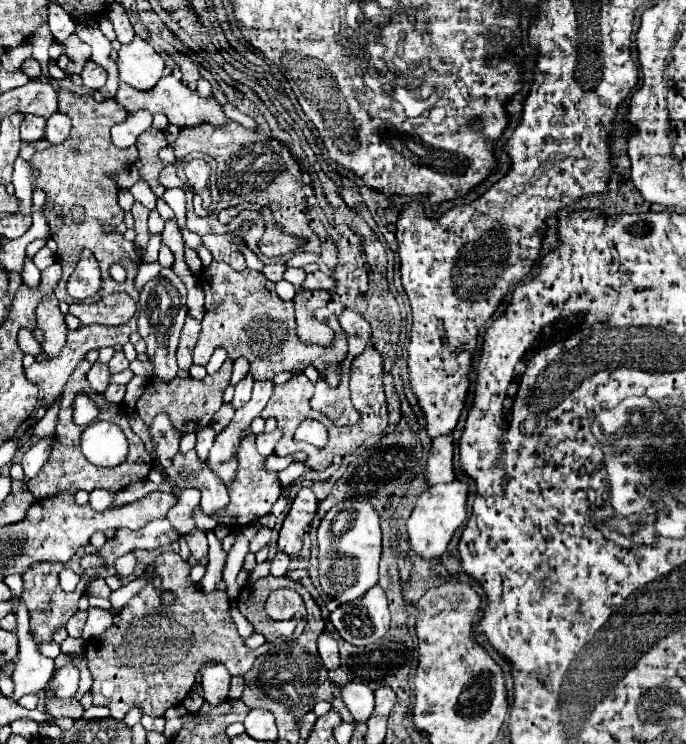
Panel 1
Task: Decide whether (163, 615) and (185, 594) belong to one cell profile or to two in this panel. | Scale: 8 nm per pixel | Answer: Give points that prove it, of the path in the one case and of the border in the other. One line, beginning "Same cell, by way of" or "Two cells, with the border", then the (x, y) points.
Same cell, by way of (186, 610)

